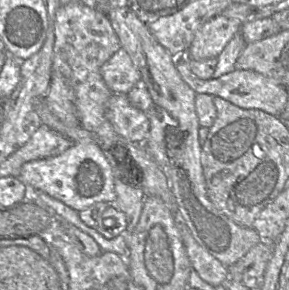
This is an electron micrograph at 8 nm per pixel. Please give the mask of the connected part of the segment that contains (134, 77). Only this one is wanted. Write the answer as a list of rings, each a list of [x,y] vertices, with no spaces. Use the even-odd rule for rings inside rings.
[[[123,48],[116,51],[103,64],[101,75],[112,93],[127,94],[141,79],[140,72]]]

